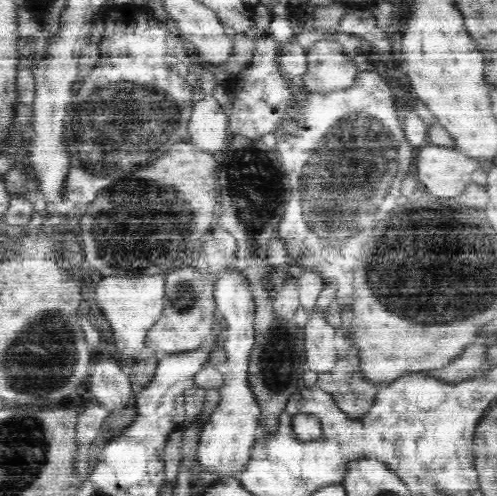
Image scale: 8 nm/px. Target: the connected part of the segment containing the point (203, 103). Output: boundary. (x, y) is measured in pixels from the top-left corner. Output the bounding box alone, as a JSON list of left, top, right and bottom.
[189,94,229,152]

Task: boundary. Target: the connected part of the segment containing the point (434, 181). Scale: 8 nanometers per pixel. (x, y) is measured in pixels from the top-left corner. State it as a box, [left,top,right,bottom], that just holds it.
[415,143,480,197]

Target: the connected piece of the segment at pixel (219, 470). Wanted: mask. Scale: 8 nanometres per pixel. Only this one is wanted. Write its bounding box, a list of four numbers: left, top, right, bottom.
[197,274,262,475]

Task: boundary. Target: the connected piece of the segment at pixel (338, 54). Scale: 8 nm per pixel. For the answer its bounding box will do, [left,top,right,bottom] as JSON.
[302,30,362,93]

